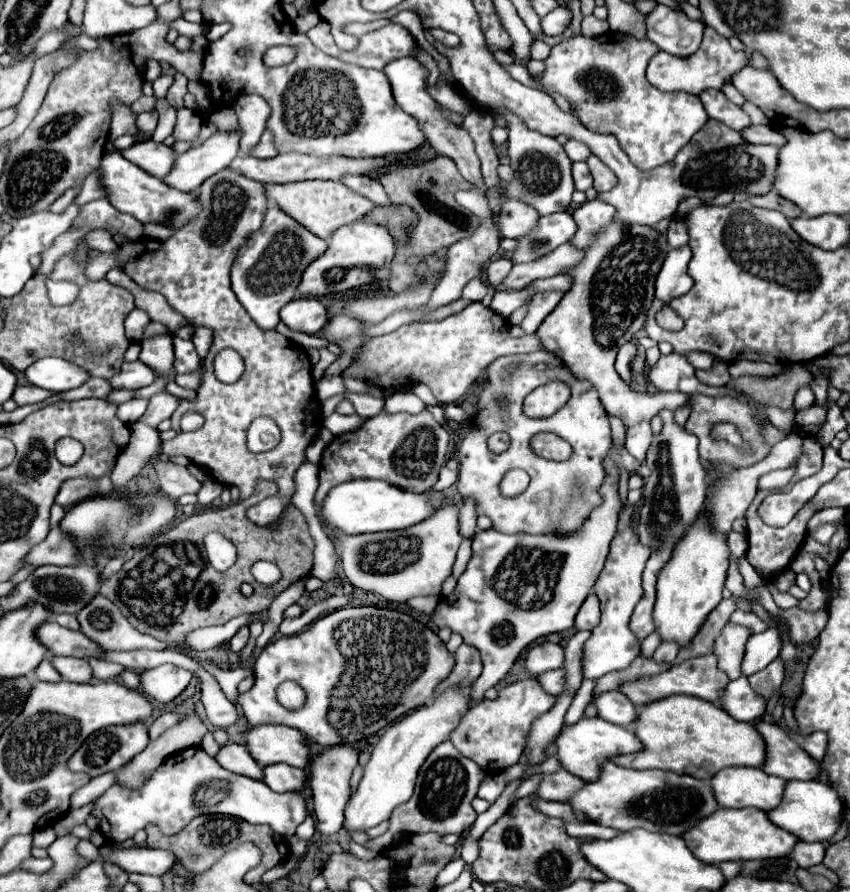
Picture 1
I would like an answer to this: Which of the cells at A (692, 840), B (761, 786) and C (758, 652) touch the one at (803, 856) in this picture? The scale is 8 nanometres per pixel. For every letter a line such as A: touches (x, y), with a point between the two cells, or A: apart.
A: touches (793, 847)
B: apart
C: apart

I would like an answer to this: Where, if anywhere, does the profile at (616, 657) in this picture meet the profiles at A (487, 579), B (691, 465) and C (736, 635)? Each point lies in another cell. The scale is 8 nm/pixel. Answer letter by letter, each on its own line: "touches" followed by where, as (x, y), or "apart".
A: touches (604, 561)
B: touches (641, 581)
C: apart

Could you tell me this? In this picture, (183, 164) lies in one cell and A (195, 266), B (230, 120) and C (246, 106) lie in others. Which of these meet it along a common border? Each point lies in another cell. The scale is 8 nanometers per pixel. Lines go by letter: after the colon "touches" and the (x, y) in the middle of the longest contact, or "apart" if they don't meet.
A: touches (212, 175)
B: touches (228, 129)
C: touches (239, 141)

